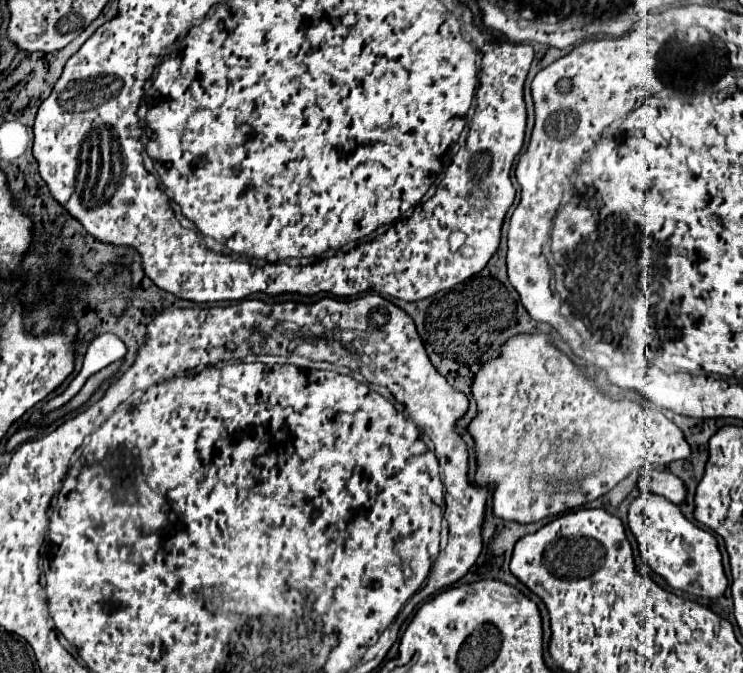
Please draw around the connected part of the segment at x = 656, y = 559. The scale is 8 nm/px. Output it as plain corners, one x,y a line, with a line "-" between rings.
641,491
641,495
629,507
629,529
637,537
643,561
647,561
655,573
667,579
673,589
709,599
717,599
725,593
727,577
715,535
689,521
681,507
661,495

